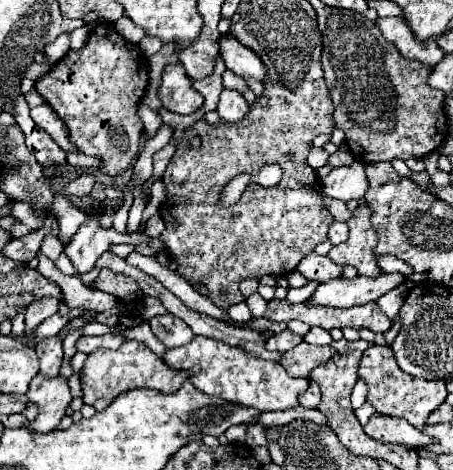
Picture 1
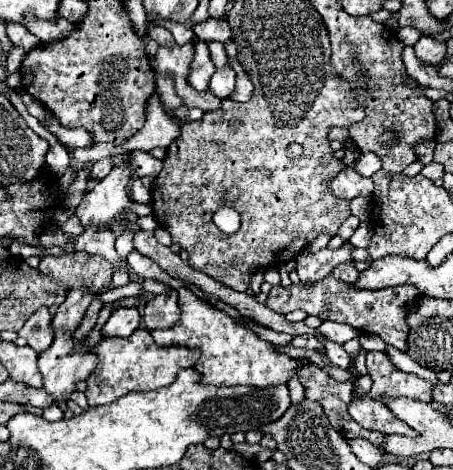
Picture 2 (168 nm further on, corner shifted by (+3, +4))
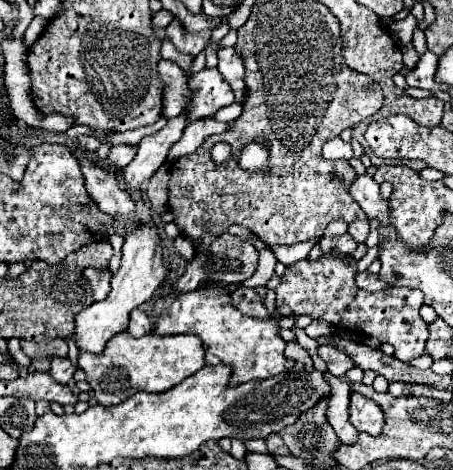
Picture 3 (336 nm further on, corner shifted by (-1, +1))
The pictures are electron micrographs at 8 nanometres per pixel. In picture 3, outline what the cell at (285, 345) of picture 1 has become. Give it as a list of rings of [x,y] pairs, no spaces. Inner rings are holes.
[[[319,345],[317,355],[329,365],[329,373],[339,377],[343,375],[347,369],[351,369],[355,363],[345,355],[343,349],[335,349],[333,345]]]

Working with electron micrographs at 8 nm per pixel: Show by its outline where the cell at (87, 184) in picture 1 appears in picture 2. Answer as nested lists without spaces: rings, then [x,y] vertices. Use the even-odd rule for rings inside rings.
[[[101,158],[99,162],[93,164],[93,168],[91,168],[91,176],[101,180],[101,178],[105,178],[105,176],[111,172],[111,168],[113,168],[113,158]]]

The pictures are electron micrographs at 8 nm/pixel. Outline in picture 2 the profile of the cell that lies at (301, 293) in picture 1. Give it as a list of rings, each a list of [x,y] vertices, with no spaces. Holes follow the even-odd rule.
[[[343,244],[339,250],[319,250],[313,254],[297,256],[297,274],[301,282],[317,282],[325,278],[337,264],[353,260],[349,254],[349,244]]]

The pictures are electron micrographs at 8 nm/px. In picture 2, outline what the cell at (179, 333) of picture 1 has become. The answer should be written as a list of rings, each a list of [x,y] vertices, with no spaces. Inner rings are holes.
[[[167,290],[167,294],[157,294],[143,308],[143,326],[147,330],[169,328],[179,322],[177,290]]]

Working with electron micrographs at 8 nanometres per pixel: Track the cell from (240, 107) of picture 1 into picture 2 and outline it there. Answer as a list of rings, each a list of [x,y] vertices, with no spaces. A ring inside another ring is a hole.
[[[225,66],[223,70],[215,70],[213,78],[211,78],[211,92],[219,98],[229,98],[229,94],[235,90],[235,70]]]

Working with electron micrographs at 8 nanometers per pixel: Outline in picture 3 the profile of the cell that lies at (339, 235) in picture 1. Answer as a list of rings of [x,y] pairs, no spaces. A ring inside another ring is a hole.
[[[353,221],[349,225],[349,235],[355,239],[355,241],[365,241],[367,235],[369,235],[369,221]]]

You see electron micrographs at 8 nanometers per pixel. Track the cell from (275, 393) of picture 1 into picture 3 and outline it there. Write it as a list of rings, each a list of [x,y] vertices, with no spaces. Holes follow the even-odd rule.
[[[199,287],[191,293],[181,293],[169,309],[167,317],[155,323],[155,333],[165,335],[197,335],[205,345],[205,361],[209,365],[229,365],[231,381],[227,387],[235,387],[253,379],[267,379],[289,371],[295,361],[283,355],[285,341],[277,335],[275,321],[259,321],[243,315],[231,305],[229,293],[223,287]]]

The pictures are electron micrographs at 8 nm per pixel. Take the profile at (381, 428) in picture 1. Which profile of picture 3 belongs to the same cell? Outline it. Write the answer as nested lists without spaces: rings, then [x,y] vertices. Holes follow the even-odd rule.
[[[351,393],[349,421],[357,431],[365,431],[371,435],[381,433],[385,427],[385,415],[383,415],[381,407],[375,405],[375,401],[371,401],[359,393]]]

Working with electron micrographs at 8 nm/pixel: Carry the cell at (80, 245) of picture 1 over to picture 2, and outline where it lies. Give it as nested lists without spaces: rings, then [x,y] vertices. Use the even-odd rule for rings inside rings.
[[[127,162],[113,168],[107,178],[103,178],[97,186],[93,186],[81,204],[75,210],[75,216],[81,224],[105,224],[109,226],[111,220],[121,214],[125,208],[130,208],[138,216],[148,216],[153,213],[149,204],[129,202],[129,182],[133,178],[133,168]]]

